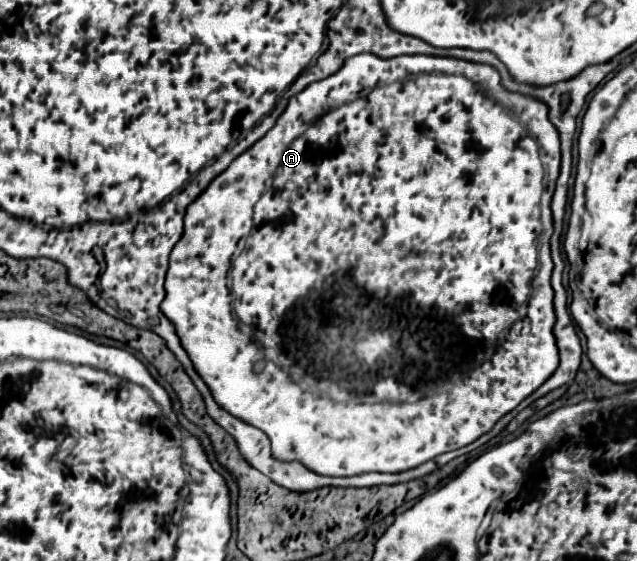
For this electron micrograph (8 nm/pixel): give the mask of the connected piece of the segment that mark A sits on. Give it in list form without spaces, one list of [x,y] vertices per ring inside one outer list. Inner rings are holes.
[[[361,53],[357,57],[351,57],[337,73],[329,75],[327,79],[315,81],[301,93],[293,95],[289,99],[285,113],[277,119],[275,127],[265,137],[261,137],[257,145],[241,153],[217,179],[209,183],[209,189],[205,189],[205,193],[201,193],[201,197],[197,197],[197,201],[189,205],[185,213],[183,237],[173,247],[169,257],[169,271],[165,279],[167,295],[161,303],[161,311],[177,329],[183,349],[189,353],[193,367],[197,369],[201,379],[209,385],[213,399],[227,413],[233,413],[237,419],[245,421],[247,425],[261,429],[269,437],[271,453],[277,461],[301,461],[307,469],[313,469],[313,473],[321,473],[327,477],[353,477],[353,475],[373,473],[373,471],[401,473],[419,467],[421,463],[441,453],[465,447],[475,439],[479,439],[481,435],[485,435],[487,431],[491,431],[493,425],[503,415],[513,411],[523,399],[527,399],[537,387],[541,387],[559,365],[557,339],[553,337],[555,313],[553,313],[551,271],[554,264],[549,249],[549,239],[554,230],[550,204],[559,177],[559,169],[561,169],[560,138],[557,129],[553,129],[549,121],[549,107],[543,101],[537,101],[535,97],[507,91],[501,85],[499,71],[493,65],[461,61],[455,57],[405,55],[405,57],[383,59],[371,53]],[[525,303],[529,305],[527,317],[519,319],[519,309]],[[238,321],[243,325],[251,325],[255,329],[257,341],[261,343],[263,349],[249,349],[249,343],[253,343],[255,347],[259,345],[247,333],[240,331]],[[501,335],[507,335],[507,341],[499,343],[497,353],[489,361],[485,361],[483,351],[479,355],[479,349],[475,349],[473,341],[469,341],[469,339],[485,339],[485,337],[501,337]],[[265,349],[271,349],[275,353],[275,359],[265,359]],[[387,379],[393,379],[395,383],[407,389],[403,391],[403,395],[397,393],[399,395],[397,399],[383,397],[381,401],[379,397],[375,397],[375,385]]]

